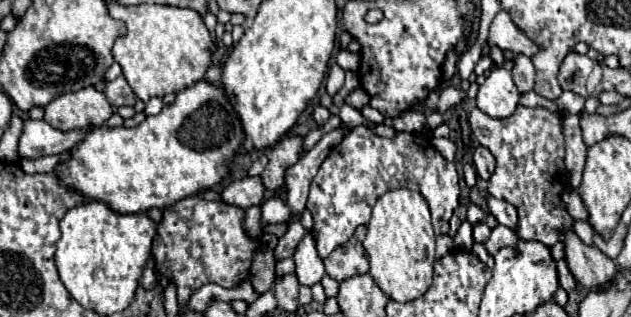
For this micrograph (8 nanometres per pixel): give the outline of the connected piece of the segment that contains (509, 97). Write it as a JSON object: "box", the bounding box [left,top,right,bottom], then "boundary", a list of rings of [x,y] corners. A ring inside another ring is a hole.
{"box":[477,67,519,119],"boundary":[[[493,67],[489,77],[477,93],[477,107],[489,117],[503,119],[515,113],[519,105],[519,91],[511,79],[511,71],[503,67]]]}

